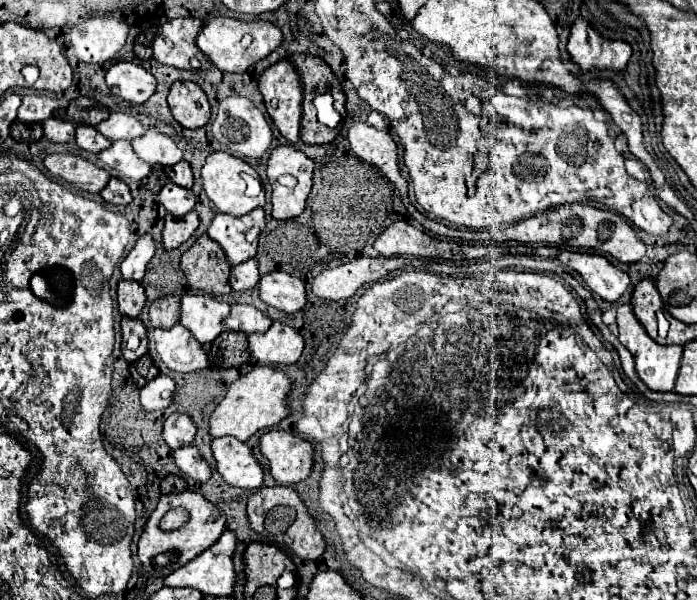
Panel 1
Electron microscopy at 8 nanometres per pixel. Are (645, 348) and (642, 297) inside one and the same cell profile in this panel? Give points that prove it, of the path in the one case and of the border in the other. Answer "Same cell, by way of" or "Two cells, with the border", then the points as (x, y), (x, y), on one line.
Two cells, with the border (630, 303), (635, 318), (641, 323), (647, 334), (653, 340), (660, 342)

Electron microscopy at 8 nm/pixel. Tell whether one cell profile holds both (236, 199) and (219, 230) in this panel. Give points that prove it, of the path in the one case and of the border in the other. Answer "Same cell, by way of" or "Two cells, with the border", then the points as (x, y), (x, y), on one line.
Two cells, with the border (217, 210), (241, 217), (255, 208), (263, 207)

